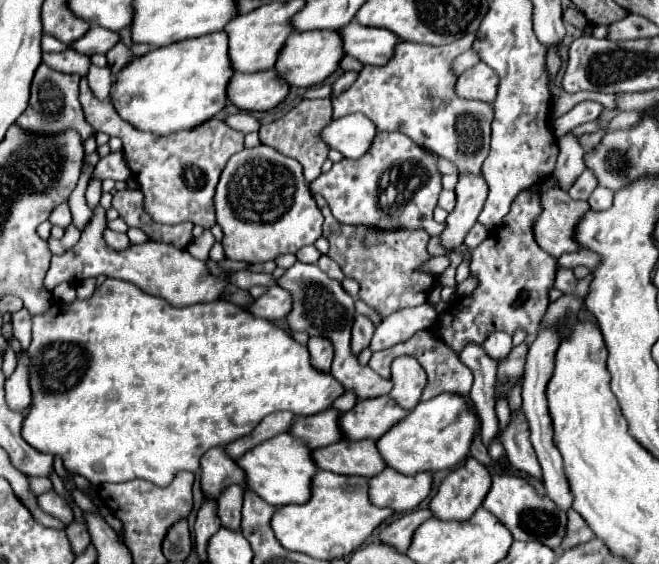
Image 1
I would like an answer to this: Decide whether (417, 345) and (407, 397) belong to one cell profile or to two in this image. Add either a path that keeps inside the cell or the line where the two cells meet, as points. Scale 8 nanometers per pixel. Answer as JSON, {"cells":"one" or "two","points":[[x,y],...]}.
{"cells":"two","points":[[390,379],[390,367],[393,360],[404,355],[416,356],[421,366],[425,369],[428,378],[423,393],[423,400]]}

